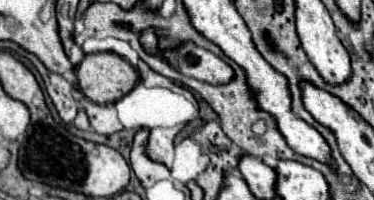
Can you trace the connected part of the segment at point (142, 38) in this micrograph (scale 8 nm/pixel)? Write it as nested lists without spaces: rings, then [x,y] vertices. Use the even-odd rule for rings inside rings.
[[[149,27],[149,29],[145,29],[145,31],[139,33],[139,43],[141,43],[141,47],[147,53],[151,53],[151,55],[159,53],[159,37],[157,37],[157,33],[155,33],[153,27]]]

